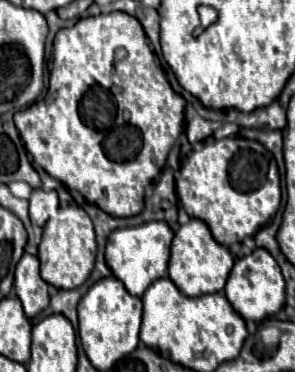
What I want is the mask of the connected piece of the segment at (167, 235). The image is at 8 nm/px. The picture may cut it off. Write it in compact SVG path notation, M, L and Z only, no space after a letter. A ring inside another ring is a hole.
M151 220L133 228L117 228L107 238L107 248L105 248L107 266L111 268L113 276L125 284L129 294L143 296L143 292L153 280L167 276L171 240L173 240L173 230L163 220Z

